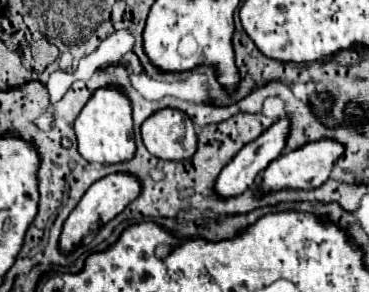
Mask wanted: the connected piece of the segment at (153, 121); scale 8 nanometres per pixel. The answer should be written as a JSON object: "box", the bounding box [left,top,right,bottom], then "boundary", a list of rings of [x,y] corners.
{"box":[141,108,197,162],"boundary":[[[165,108],[163,112],[155,112],[151,118],[147,118],[141,126],[141,136],[143,142],[147,146],[147,150],[159,158],[159,160],[173,160],[173,162],[183,162],[183,160],[191,160],[193,154],[197,152],[197,134],[195,134],[195,126],[191,122],[189,116],[185,116],[179,110],[171,110]]]}

